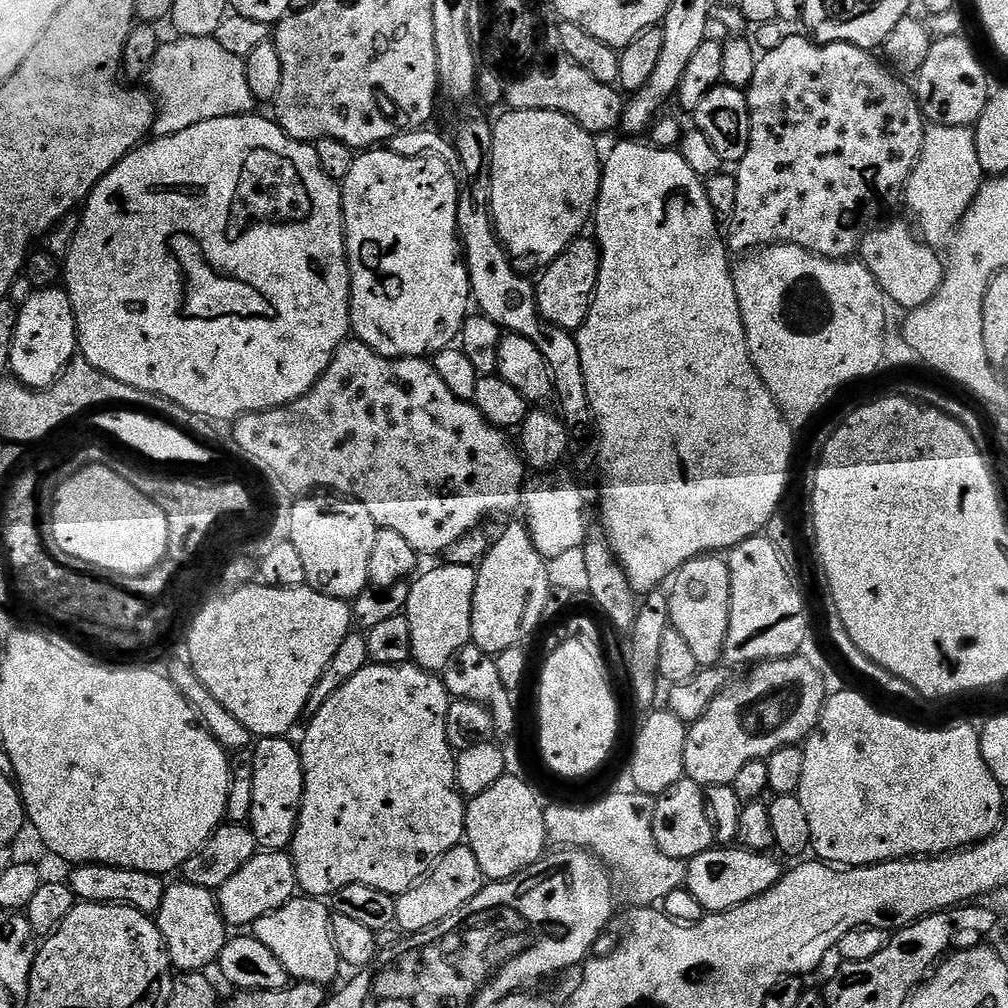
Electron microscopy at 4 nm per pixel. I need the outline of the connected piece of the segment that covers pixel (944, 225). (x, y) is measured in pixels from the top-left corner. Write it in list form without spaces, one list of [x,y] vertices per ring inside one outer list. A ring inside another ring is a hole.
[[[927,125],[924,150],[906,189],[906,204],[912,207],[912,212],[920,223],[919,235],[925,244],[940,250],[943,249],[943,244],[945,247],[951,241],[985,180],[986,174],[978,162],[976,133],[972,128]]]

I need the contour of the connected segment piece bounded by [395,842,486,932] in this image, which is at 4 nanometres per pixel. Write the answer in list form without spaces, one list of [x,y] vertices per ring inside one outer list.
[[[461,842],[432,867],[431,872],[415,888],[407,888],[396,897],[395,927],[404,932],[424,932],[431,924],[439,925],[455,917],[459,908],[465,908],[483,890],[485,883],[482,866],[478,866],[474,850]]]

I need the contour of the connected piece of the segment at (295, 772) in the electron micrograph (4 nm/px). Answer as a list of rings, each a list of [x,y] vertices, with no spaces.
[[[266,736],[255,741],[252,752],[254,806],[250,810],[250,827],[257,845],[269,852],[279,852],[291,845],[304,797],[300,750],[290,741],[291,739],[282,736]]]

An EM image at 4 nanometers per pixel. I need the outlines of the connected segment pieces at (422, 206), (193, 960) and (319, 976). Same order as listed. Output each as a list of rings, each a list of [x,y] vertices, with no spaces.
[[[368,150],[357,155],[352,162],[350,174],[342,181],[344,197],[344,239],[348,242],[348,268],[352,271],[352,326],[355,339],[367,348],[373,348],[379,356],[389,358],[424,358],[427,352],[440,352],[451,344],[457,343],[464,321],[470,315],[470,297],[472,284],[468,281],[468,265],[462,256],[462,244],[458,239],[456,227],[456,211],[460,205],[462,184],[452,173],[453,165],[438,156],[423,154],[401,154],[396,152],[380,152],[384,150]]]
[[[187,882],[179,883],[169,883],[165,887],[164,903],[160,905],[160,911],[155,913],[154,919],[160,925],[160,933],[164,935],[173,969],[184,972],[208,970],[211,964],[213,967],[219,961],[222,950],[228,945],[230,928],[224,923],[220,901],[213,889]]]
[[[293,898],[251,925],[251,935],[262,942],[278,962],[282,962],[293,981],[305,980],[328,986],[342,971],[340,955],[332,937],[332,912],[329,905],[327,908],[324,904],[327,903],[320,898]]]

